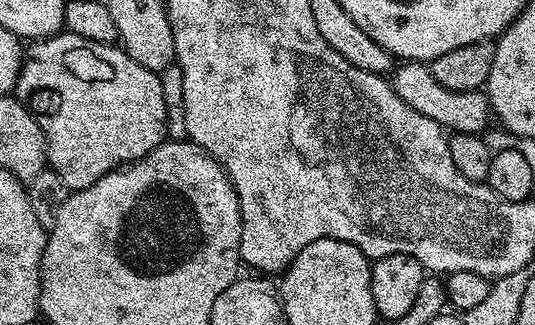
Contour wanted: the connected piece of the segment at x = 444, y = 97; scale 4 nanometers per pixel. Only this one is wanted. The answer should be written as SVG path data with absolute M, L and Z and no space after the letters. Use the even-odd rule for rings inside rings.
M403 61L394 66L389 80L393 91L398 97L409 103L413 111L421 111L425 119L433 119L433 123L443 126L444 130L451 133L478 133L483 134L493 121L491 104L483 89L473 91L449 91L441 87L437 79L433 79L430 68L422 61Z

